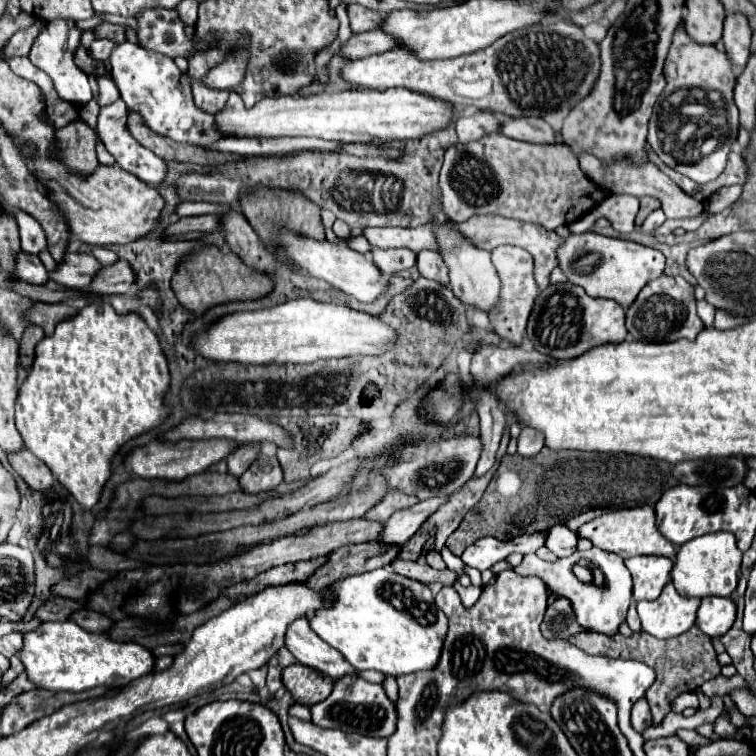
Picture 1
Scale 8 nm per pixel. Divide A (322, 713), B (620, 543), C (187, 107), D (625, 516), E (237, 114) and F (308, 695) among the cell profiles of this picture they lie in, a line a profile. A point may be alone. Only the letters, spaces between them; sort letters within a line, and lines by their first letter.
A
B D
C
E
F

